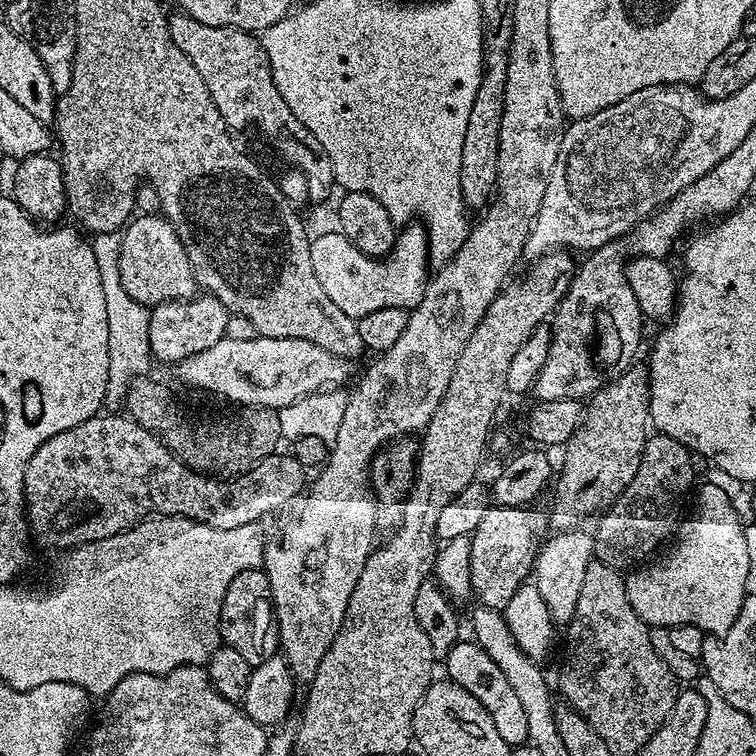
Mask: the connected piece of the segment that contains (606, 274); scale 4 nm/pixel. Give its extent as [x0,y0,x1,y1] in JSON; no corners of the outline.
[534,242,646,401]

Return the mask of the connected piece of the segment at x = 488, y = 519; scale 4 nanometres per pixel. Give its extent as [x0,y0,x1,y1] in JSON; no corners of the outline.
[470,507,538,610]

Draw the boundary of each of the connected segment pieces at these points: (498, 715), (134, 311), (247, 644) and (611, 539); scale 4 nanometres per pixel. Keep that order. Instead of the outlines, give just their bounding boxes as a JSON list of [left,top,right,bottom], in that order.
[[446,638,528,746],[90,232,154,405],[220,568,280,666],[592,433,694,570]]

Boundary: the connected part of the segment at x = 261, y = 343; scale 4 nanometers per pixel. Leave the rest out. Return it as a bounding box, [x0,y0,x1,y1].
[174,335,352,410]

